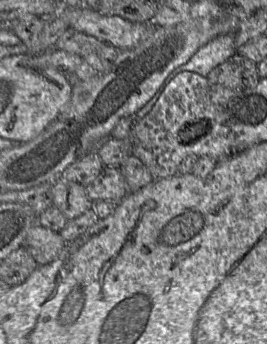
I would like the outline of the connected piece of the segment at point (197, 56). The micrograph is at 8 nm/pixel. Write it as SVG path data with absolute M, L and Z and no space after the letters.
M232 34L219 35L209 41L206 45L200 47L185 64L170 73L154 97L135 113L135 119L140 119L150 112L165 87L179 73L190 71L207 77L214 67L226 61L236 52Z

